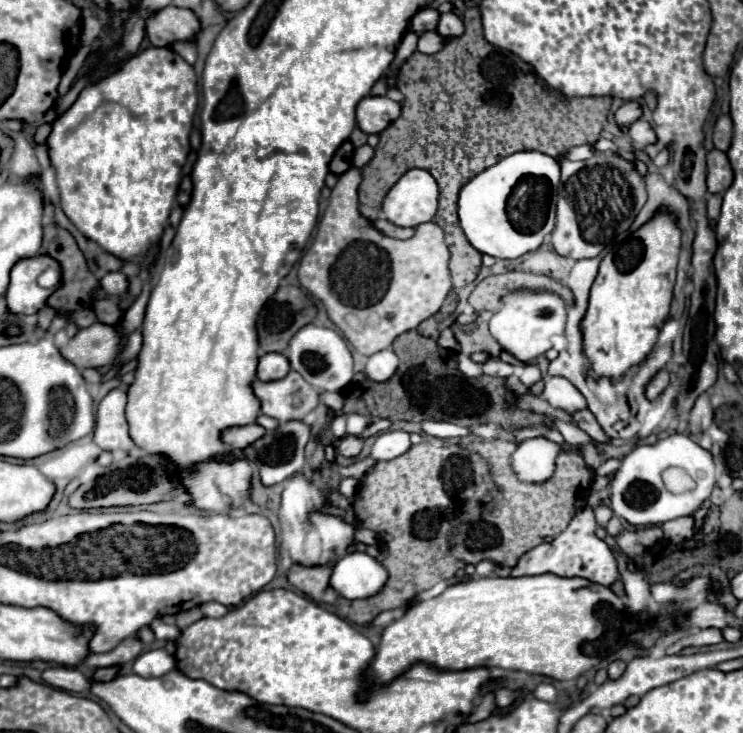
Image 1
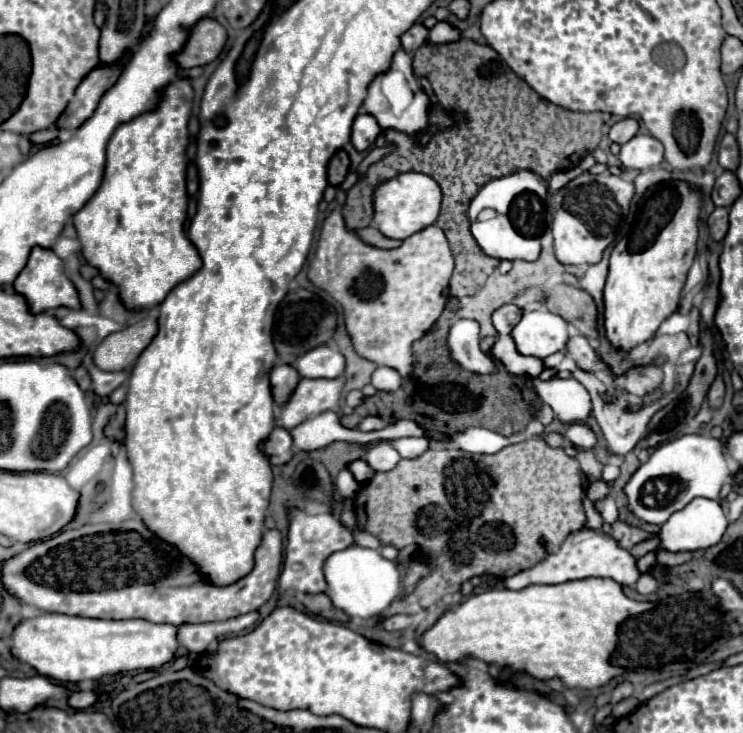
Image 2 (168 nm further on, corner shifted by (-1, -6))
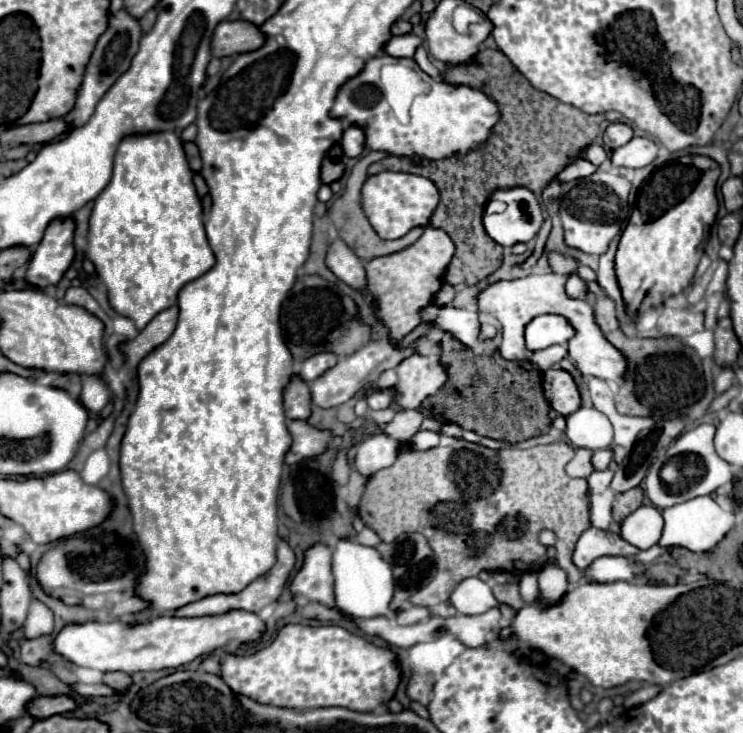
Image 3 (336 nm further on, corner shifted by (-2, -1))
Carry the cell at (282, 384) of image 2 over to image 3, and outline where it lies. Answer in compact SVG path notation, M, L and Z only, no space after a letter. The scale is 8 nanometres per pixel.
M292 375L290 383L284 389L284 411L288 419L310 417L310 391L298 375Z

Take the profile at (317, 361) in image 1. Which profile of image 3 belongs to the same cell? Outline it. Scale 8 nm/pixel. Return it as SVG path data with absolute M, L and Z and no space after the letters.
M316 353L312 357L308 357L304 363L302 363L302 369L300 369L300 377L310 383L314 381L316 377L320 377L324 371L328 371L332 365L336 365L336 355L334 353Z

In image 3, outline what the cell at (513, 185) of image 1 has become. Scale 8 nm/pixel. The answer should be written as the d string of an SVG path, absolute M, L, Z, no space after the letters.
M528 187L496 189L492 197L504 201L508 207L504 213L482 217L486 233L502 247L530 243L544 223L540 197Z

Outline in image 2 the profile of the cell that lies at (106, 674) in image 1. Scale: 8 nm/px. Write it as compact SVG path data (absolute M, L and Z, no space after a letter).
M73 692L69 698L67 698L67 704L71 706L71 708L75 708L75 710L87 710L87 708L91 708L93 704L95 704L95 700L97 700L97 696L95 696L95 692Z

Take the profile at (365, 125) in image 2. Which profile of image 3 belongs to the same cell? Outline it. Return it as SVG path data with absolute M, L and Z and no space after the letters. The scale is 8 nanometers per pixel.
M348 125L342 135L342 149L348 157L358 157L364 151L366 135L358 125Z

